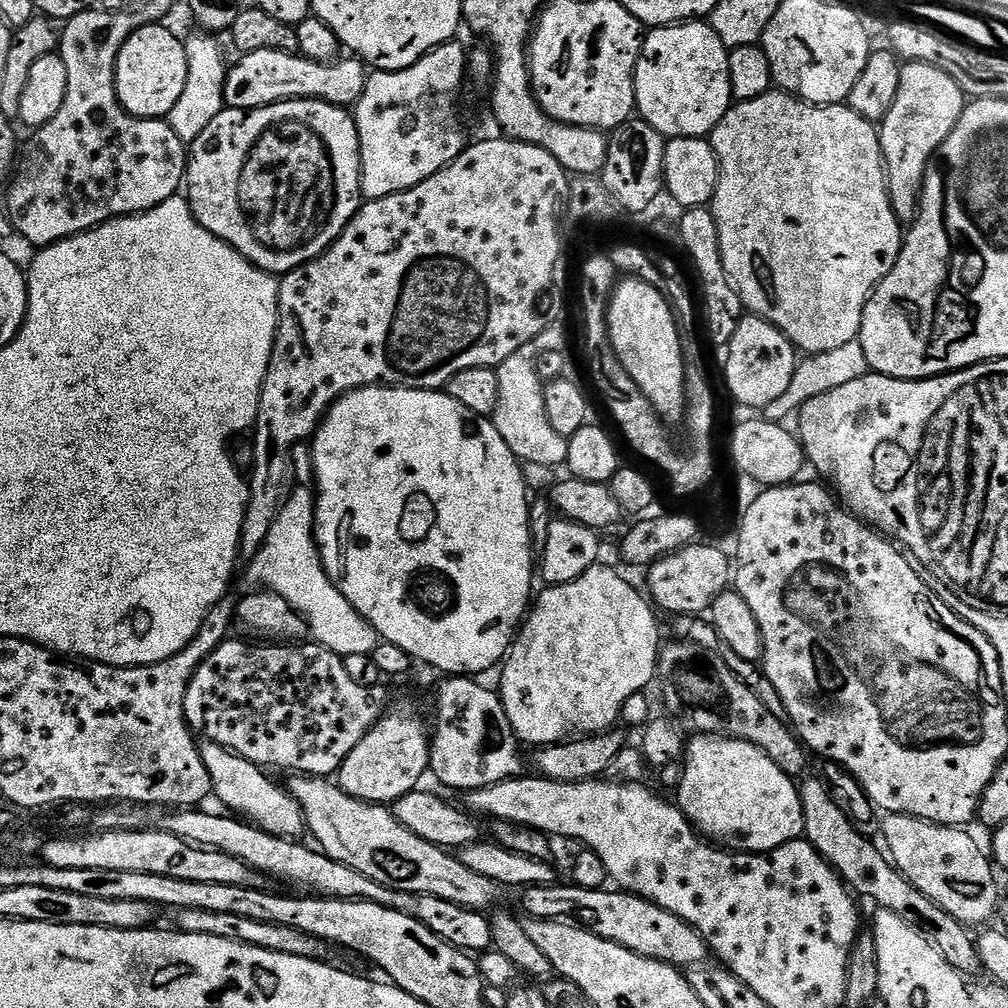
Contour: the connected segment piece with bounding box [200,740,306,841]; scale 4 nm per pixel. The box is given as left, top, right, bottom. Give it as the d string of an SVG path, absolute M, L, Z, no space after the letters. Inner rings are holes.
M209 740L200 744L200 753L206 766L206 774L210 774L212 792L228 807L225 809L229 813L255 824L271 836L281 836L284 840L299 841L303 837L300 835L305 835L304 815L298 802L285 787L280 785L279 788L268 777L271 775L265 769Z

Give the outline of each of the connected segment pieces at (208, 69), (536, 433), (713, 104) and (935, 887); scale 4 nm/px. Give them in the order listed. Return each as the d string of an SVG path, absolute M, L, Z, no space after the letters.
M196 34L191 41L185 43L186 58L188 59L188 73L186 74L186 90L182 90L182 98L170 110L166 117L168 124L178 134L178 138L185 144L191 144L218 118L218 114L223 112L226 105L224 102L224 77L226 75L226 63L224 56L220 53L220 48L215 44L213 37L208 34Z
M520 351L496 369L498 376L498 406L494 413L494 423L498 434L510 446L516 459L523 463L537 463L555 469L568 459L568 441L550 426L546 418L544 384L532 366L532 356Z
M681 22L667 26L656 26L643 37L640 56L636 60L636 75L632 84L636 88L635 111L658 134L665 138L708 138L718 122L728 113L734 101L730 74L728 73L729 49L718 38L708 22Z
M888 814L883 819L880 824L883 847L901 876L958 922L966 926L984 926L991 921L988 919L995 914L996 903L1000 900L996 893L997 873L991 859L980 853L968 830L960 826L931 824L917 816Z

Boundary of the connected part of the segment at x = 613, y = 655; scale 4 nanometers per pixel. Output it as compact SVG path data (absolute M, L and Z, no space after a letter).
M594 566L590 570L586 570L586 574L574 578L574 582L570 582L569 584L554 584L545 587L543 589L545 592L541 596L539 593L535 597L522 627L517 631L512 641L508 655L499 669L499 672L501 671L500 685L498 685L500 701L506 710L506 718L510 718L510 726L516 732L517 741L523 742L525 745L527 745L526 743L532 744L531 746L559 744L569 738L575 737L577 734L607 732L615 725L612 724L615 720L617 722L621 719L621 712L627 699L631 695L644 692L647 689L647 684L651 685L655 681L656 659L660 656L660 649L662 647L660 628L656 625L657 613L654 611L653 605L642 595L642 592L642 597L640 597L639 590L631 588L614 569L600 567Z

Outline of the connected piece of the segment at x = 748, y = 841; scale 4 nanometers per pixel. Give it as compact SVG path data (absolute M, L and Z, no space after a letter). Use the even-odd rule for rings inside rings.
M695 735L691 740L684 750L676 804L701 837L728 850L751 853L772 852L786 842L803 837L805 816L799 789L793 777L786 775L768 755L762 754L752 743L731 737Z

